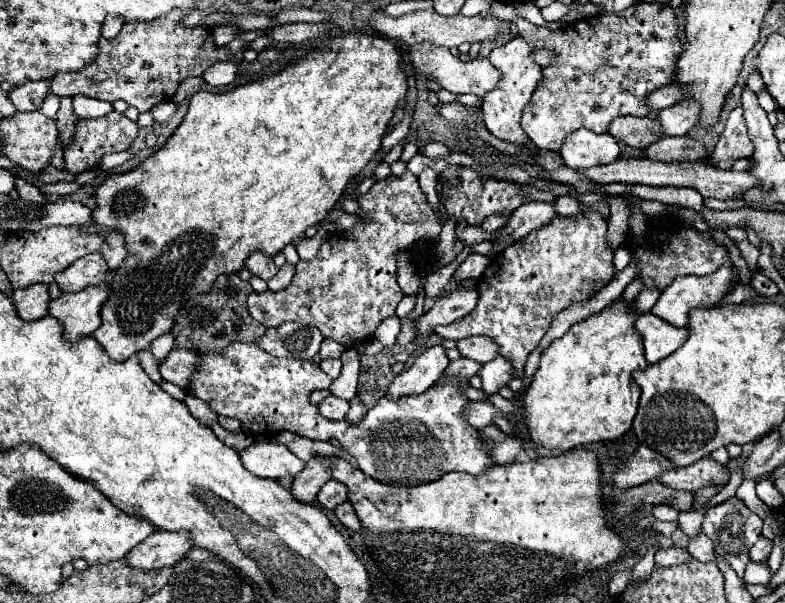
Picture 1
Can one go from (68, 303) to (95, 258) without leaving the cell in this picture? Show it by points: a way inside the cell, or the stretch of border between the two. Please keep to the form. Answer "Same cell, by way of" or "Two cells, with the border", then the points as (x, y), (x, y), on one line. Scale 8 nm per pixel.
Two cells, with the border (63, 293), (81, 293), (81, 290), (84, 290), (89, 286), (98, 286), (103, 284)

